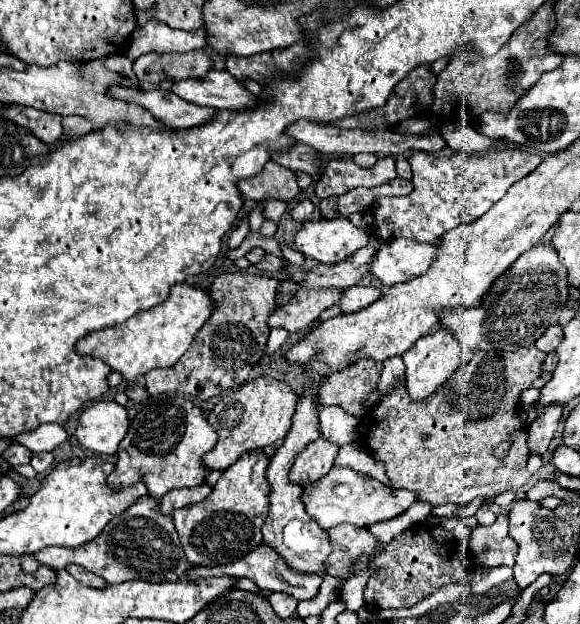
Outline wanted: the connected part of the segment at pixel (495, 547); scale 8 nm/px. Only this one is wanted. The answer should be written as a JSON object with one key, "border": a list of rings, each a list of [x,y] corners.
{"border":[[[498,515],[492,525],[476,525],[470,547],[482,565],[482,573],[490,573],[502,565],[512,567],[518,555],[518,545],[508,537],[506,515]]]}

